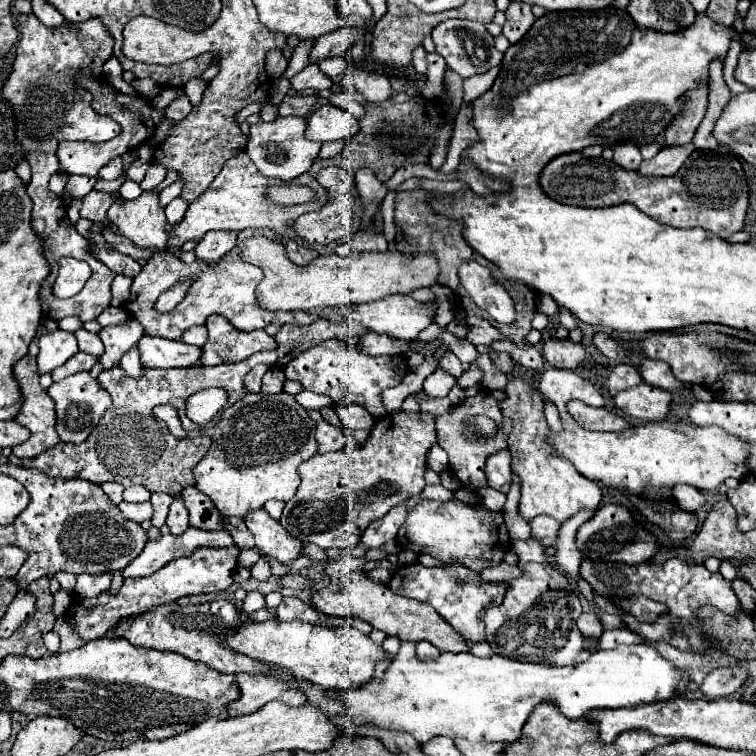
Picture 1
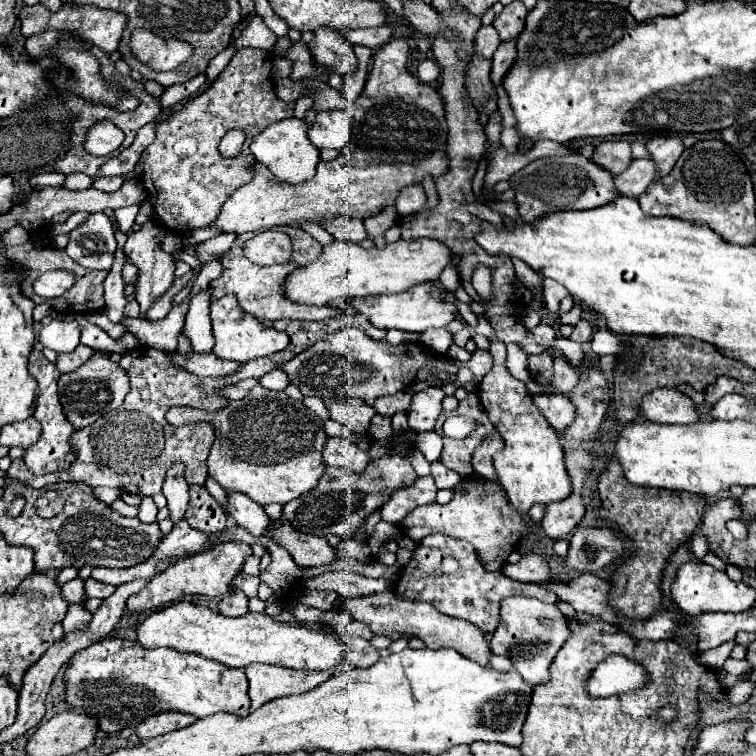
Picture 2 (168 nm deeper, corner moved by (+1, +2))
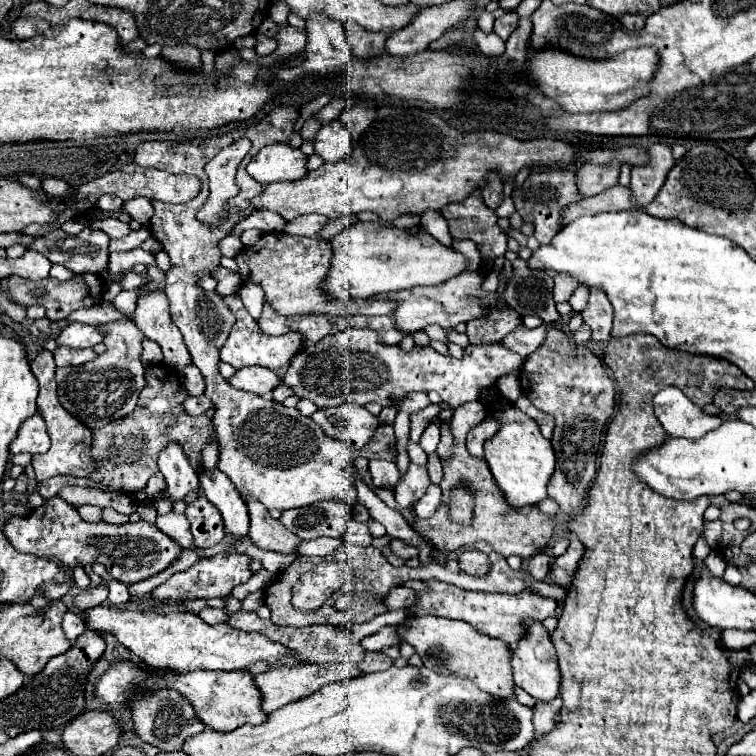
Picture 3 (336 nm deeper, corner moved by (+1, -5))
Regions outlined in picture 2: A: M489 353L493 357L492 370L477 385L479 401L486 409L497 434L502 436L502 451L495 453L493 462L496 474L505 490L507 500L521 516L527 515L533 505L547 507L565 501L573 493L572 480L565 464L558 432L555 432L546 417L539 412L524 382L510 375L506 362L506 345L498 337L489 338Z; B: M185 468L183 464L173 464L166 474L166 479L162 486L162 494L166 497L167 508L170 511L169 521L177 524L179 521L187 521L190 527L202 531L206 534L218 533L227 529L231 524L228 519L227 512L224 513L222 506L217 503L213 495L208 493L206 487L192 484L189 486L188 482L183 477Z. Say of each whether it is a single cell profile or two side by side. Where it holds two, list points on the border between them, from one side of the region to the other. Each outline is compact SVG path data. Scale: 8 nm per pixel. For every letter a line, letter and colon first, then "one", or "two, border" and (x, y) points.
A: one
B: two, border (189, 486), (189, 500), (184, 513), (185, 519)

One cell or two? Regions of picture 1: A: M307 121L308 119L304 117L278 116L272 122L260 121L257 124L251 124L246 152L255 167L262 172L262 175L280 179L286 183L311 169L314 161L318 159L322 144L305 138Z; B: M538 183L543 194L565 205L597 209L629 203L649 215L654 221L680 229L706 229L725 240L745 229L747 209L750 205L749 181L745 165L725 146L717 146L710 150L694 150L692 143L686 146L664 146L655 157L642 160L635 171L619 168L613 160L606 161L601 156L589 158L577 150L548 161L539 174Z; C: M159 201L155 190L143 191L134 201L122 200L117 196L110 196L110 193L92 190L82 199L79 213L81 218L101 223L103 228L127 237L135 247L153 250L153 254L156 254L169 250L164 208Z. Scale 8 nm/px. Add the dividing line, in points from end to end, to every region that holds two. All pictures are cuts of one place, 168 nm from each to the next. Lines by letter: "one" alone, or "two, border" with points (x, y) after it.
A: one
B: two, border (693, 149), (681, 166), (668, 176), (644, 177), (635, 171)
C: two, border (118, 198), (110, 205), (107, 215), (120, 233)

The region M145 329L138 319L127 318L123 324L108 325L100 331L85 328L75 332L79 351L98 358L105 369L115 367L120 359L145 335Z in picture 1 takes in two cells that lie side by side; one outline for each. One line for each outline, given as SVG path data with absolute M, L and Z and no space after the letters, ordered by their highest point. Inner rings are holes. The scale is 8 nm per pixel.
M129 317L123 324L102 327L97 334L105 344L104 353L98 357L98 363L104 365L105 369L110 369L118 365L123 355L133 346L137 346L146 333L138 319Z
M82 328L75 332L75 336L78 341L79 351L84 351L97 358L103 355L105 344L102 338L99 338L97 331L90 331Z

